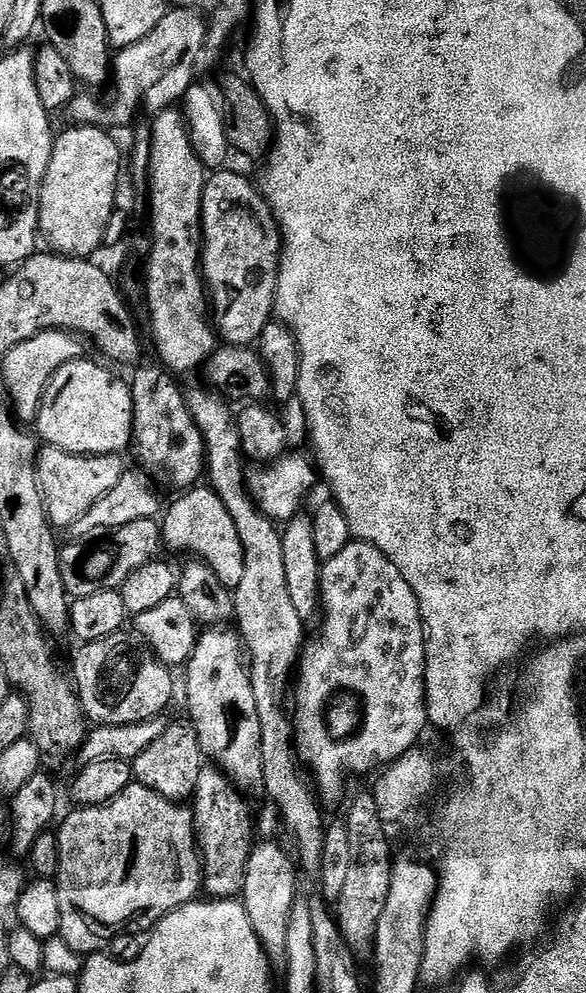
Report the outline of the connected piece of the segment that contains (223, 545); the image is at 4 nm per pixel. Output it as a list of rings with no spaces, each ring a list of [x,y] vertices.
[[[193,486],[177,496],[180,497],[169,508],[167,505],[162,516],[164,548],[172,552],[192,552],[188,554],[209,564],[220,575],[224,585],[234,590],[238,582],[242,582],[246,558],[242,538],[238,538],[234,518],[230,518],[222,498],[218,498],[215,488],[211,486]]]

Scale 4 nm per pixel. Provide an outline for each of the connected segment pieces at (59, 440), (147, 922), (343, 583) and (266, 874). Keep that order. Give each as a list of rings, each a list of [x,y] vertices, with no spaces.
[[[88,359],[71,360],[56,371],[40,401],[40,414],[34,421],[34,428],[47,447],[61,448],[79,456],[115,456],[123,453],[123,448],[127,449],[132,442],[132,390],[114,373]]]
[[[133,783],[118,798],[102,806],[77,807],[58,824],[60,868],[55,881],[58,907],[62,910],[59,936],[81,954],[96,954],[119,932],[144,932],[184,904],[191,904],[202,892],[202,861],[196,842],[192,809],[183,803],[162,798],[154,790]]]
[[[349,542],[344,549],[334,558],[323,561],[320,570],[320,602],[322,605],[324,629],[321,630],[320,636],[316,636],[305,643],[298,665],[298,679],[294,684],[294,704],[296,700],[296,712],[294,708],[294,747],[298,753],[299,759],[310,769],[310,776],[315,781],[314,787],[323,803],[336,804],[345,799],[346,791],[344,787],[348,784],[348,776],[355,772],[372,772],[383,769],[385,766],[394,763],[400,756],[405,756],[412,748],[417,747],[420,735],[423,734],[424,728],[429,727],[428,722],[428,704],[424,700],[424,667],[426,666],[426,650],[424,649],[424,623],[420,617],[420,607],[418,598],[402,578],[402,573],[382,550],[378,550],[373,544],[363,542]]]
[[[264,840],[261,844],[259,841],[250,854],[250,862],[246,862],[246,886],[242,893],[242,903],[250,918],[250,926],[254,926],[254,934],[258,934],[258,942],[262,942],[262,950],[267,954],[269,961],[277,966],[283,966],[286,962],[290,914],[298,902],[298,864],[293,853],[289,849],[288,852],[272,840]]]

